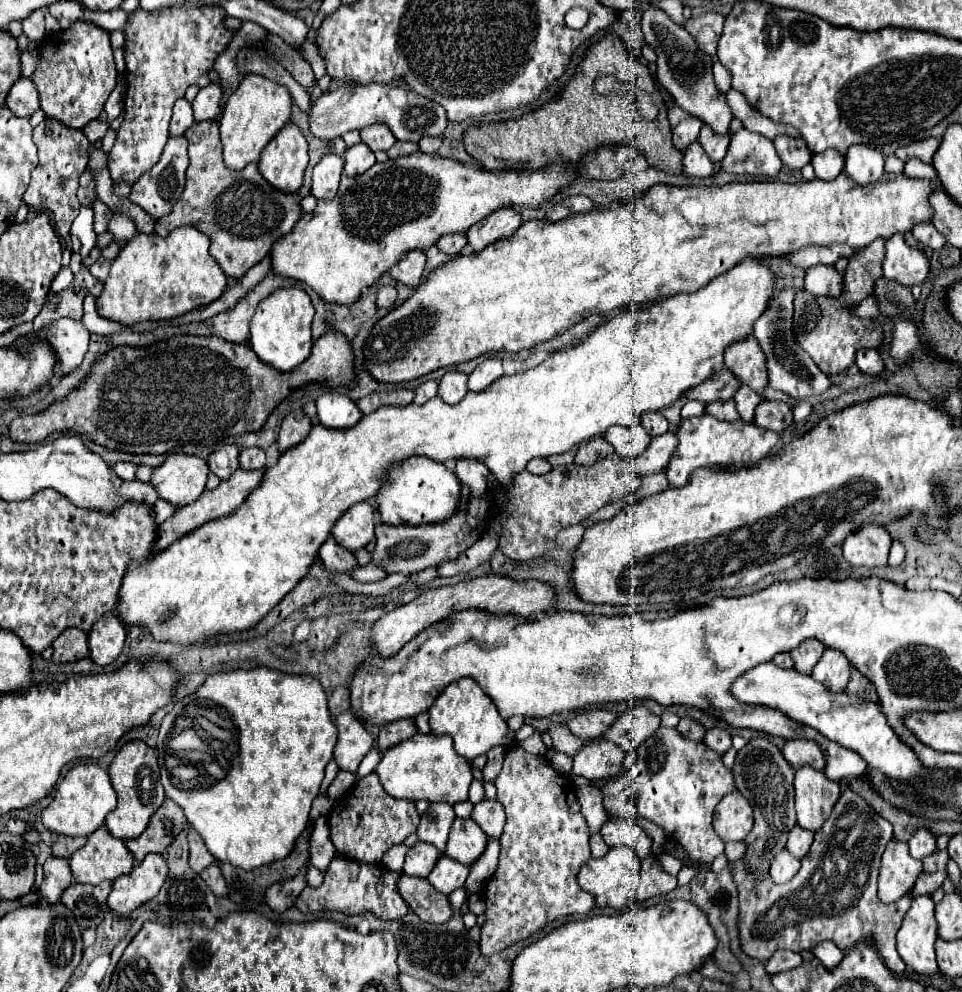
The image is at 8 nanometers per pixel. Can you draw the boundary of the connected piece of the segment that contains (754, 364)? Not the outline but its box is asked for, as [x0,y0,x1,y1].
[725,336,767,394]

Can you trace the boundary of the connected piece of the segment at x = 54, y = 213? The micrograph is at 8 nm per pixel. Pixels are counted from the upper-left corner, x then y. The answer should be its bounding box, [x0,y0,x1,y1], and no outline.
[23,120,89,240]

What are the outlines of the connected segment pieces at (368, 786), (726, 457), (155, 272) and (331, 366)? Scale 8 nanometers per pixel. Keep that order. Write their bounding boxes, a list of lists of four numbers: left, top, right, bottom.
[[327,772,419,864],[667,414,779,486],[97,226,227,326],[9,332,353,454]]

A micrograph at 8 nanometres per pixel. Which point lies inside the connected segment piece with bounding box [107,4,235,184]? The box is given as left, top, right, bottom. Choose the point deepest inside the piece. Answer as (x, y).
(165, 51)

